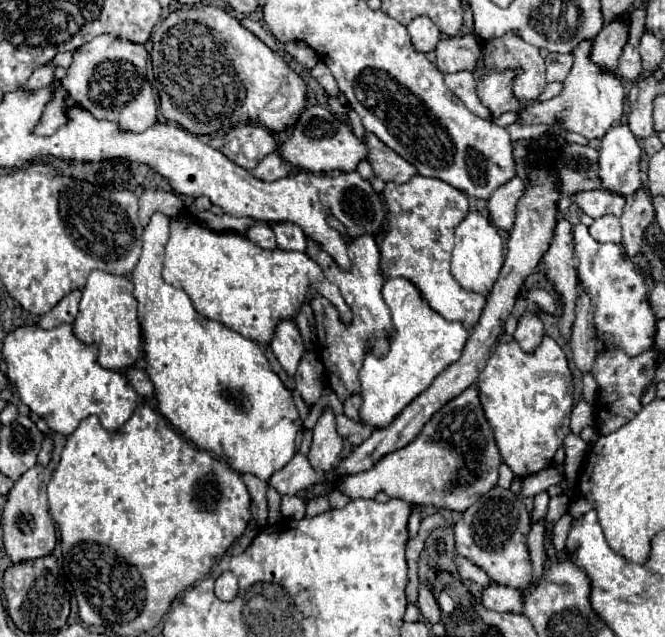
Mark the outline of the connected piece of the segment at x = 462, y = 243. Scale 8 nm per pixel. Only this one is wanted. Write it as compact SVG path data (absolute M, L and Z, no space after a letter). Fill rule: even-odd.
M470 211L468 217L456 227L456 245L452 251L452 277L460 283L462 289L488 297L492 285L500 275L502 263L504 255L502 255L500 231L484 215Z

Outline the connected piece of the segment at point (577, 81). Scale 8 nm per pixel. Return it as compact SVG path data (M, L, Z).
M582 41L572 51L574 67L564 81L562 93L544 103L538 103L538 101L530 103L524 111L518 113L520 125L532 125L532 123L550 125L560 121L566 131L580 133L586 139L602 139L606 135L612 123L618 121L624 113L624 89L620 79L614 73L604 73L598 65L590 61L590 47L592 47L592 41Z

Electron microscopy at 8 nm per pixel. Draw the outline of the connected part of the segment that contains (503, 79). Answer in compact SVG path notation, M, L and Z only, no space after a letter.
M502 71L484 75L478 79L476 95L484 107L490 109L492 117L500 117L506 111L518 111L518 99L510 91L510 83L516 77L516 71Z

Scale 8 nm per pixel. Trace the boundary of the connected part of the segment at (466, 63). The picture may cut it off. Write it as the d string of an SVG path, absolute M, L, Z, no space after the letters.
M472 33L462 37L442 37L436 45L436 65L442 73L456 71L474 71L476 61L480 59L480 43Z

